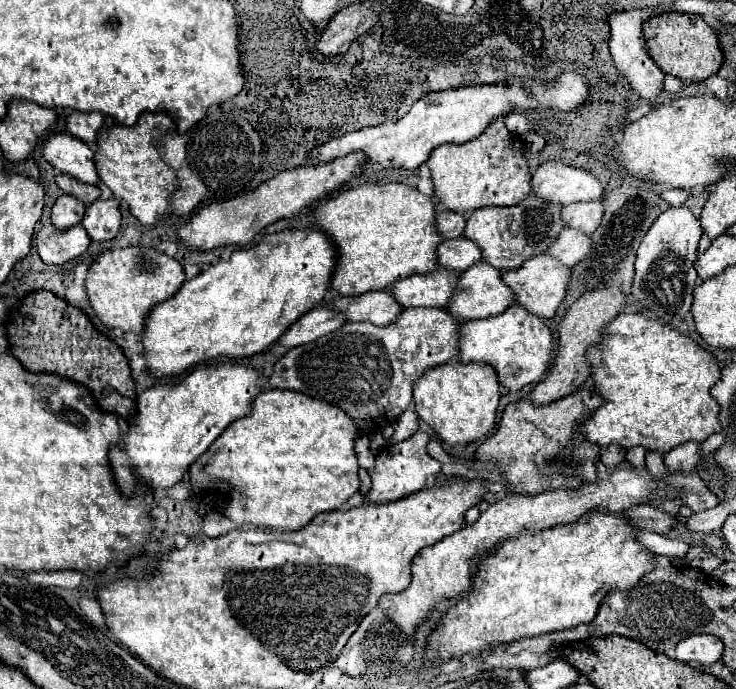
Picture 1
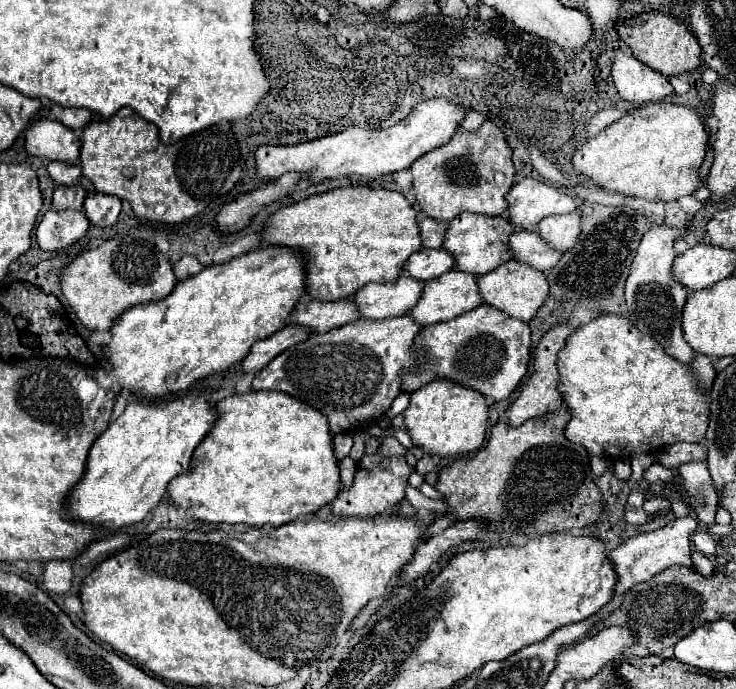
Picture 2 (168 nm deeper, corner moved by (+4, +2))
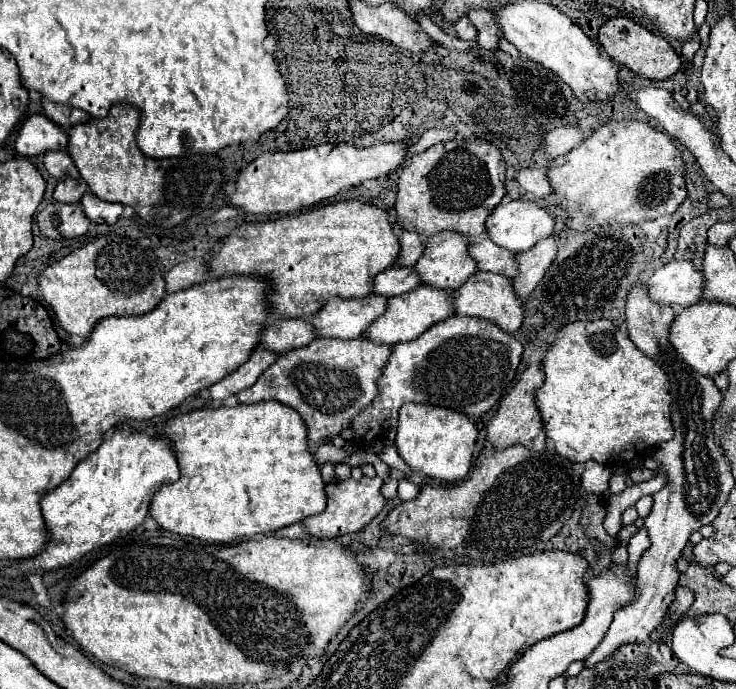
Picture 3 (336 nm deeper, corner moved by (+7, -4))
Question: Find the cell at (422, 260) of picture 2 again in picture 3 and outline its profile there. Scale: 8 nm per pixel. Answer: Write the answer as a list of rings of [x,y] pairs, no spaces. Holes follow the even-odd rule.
[[[388,267],[374,277],[372,293],[382,295],[382,297],[396,297],[396,295],[408,293],[416,287],[420,287],[420,279],[418,279],[418,273],[414,269]]]

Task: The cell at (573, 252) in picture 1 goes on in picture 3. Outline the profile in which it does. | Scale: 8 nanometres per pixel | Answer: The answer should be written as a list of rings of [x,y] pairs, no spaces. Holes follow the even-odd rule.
[[[490,239],[474,241],[472,245],[468,245],[468,253],[476,261],[476,267],[480,271],[498,273],[498,275],[504,275],[510,279],[518,273],[518,265],[514,261],[516,255],[510,253],[508,249],[494,245]]]

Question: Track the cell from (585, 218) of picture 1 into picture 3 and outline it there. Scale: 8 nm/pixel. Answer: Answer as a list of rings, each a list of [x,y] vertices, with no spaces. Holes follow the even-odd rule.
[[[548,237],[544,241],[538,241],[536,247],[532,247],[526,253],[520,253],[516,257],[518,261],[518,277],[512,279],[514,291],[518,293],[520,301],[526,301],[528,295],[534,291],[534,287],[542,281],[546,269],[554,261],[558,251],[556,237]]]

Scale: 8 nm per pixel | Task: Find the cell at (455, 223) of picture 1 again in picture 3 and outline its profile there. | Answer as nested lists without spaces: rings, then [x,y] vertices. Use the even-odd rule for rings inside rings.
[[[404,231],[400,235],[400,255],[394,265],[396,267],[414,267],[414,263],[418,261],[418,257],[422,255],[424,249],[426,249],[424,239],[418,233]]]

